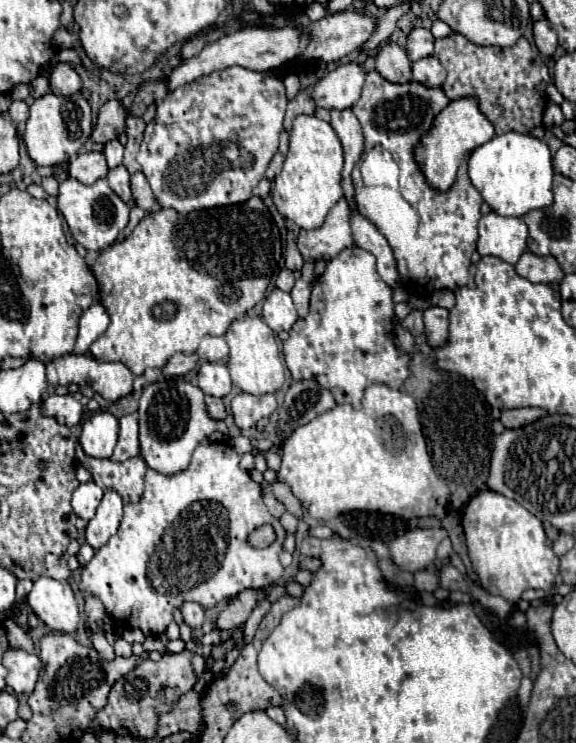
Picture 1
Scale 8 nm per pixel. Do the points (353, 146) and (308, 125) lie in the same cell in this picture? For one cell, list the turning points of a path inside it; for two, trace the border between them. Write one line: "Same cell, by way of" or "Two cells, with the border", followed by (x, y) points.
Two cells, with the border (329, 121), (332, 128), (334, 128), (334, 132), (338, 135), (343, 148), (345, 162), (341, 183), (345, 197)

